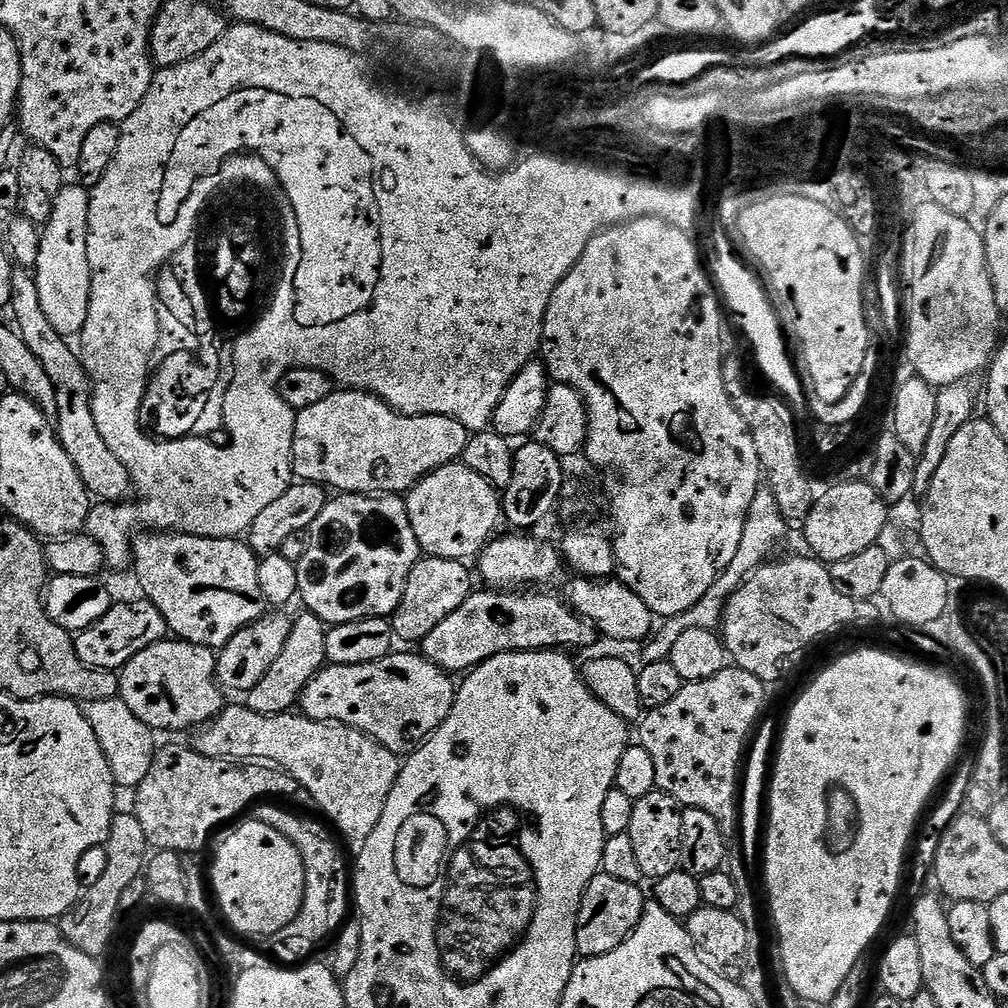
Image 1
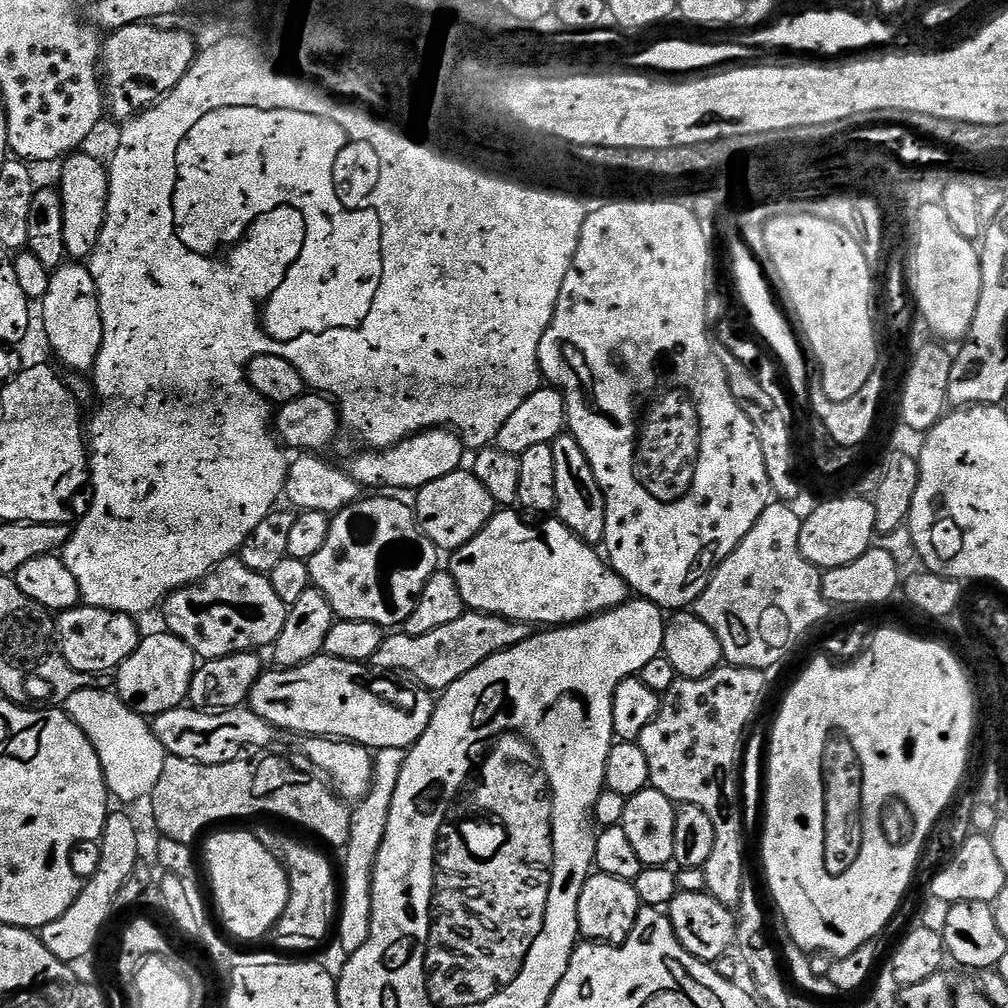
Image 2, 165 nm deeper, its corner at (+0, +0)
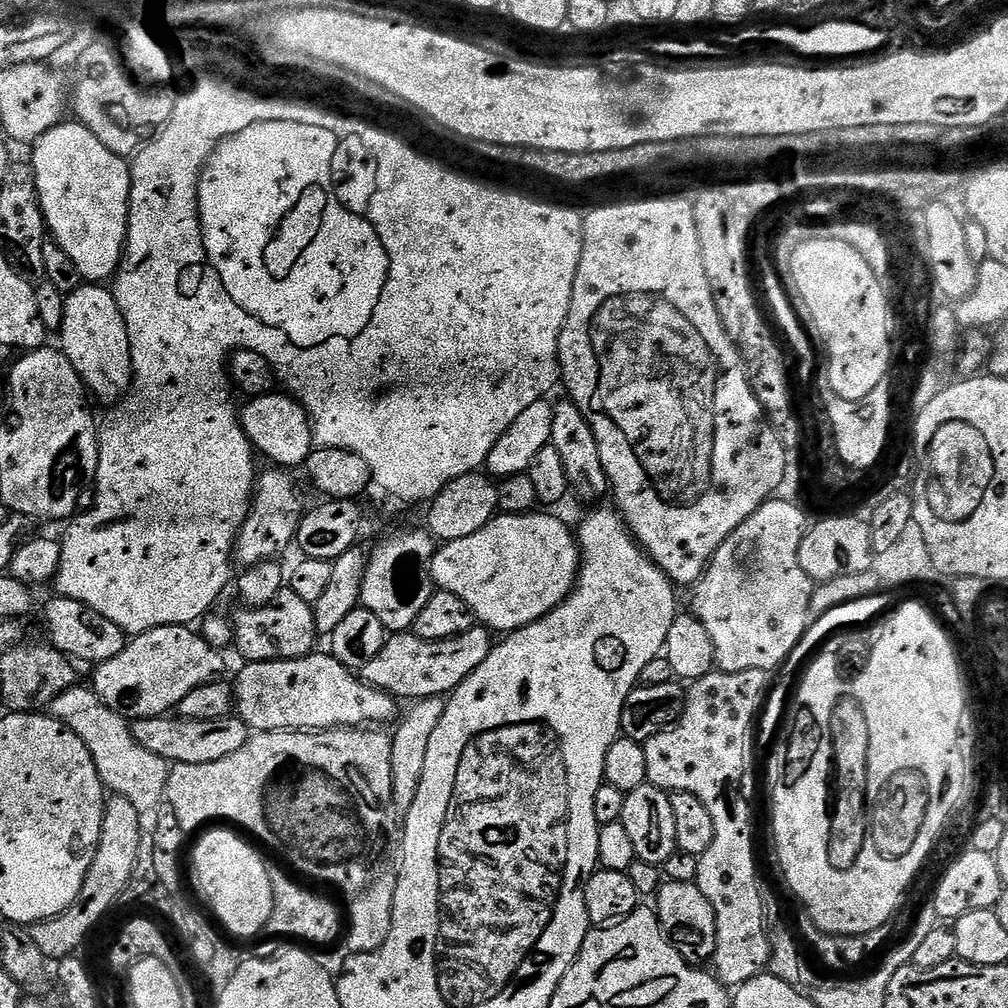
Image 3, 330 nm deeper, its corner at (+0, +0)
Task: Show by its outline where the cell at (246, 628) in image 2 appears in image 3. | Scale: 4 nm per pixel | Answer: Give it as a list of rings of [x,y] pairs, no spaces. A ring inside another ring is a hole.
[[[286,586],[270,602],[261,608],[248,608],[234,617],[234,648],[241,652],[245,661],[257,664],[267,660],[297,660],[313,655],[312,648],[318,641],[313,605],[302,602],[290,586]]]

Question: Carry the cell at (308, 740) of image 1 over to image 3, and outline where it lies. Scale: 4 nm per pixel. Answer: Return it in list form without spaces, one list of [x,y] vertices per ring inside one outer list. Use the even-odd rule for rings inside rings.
[[[236,714],[226,717],[224,720],[172,719],[173,717],[171,715],[155,716],[154,718],[146,718],[145,720],[131,721],[131,725],[134,738],[138,738],[138,742],[141,746],[146,746],[146,750],[150,750],[150,754],[158,754],[158,758],[177,764],[218,762],[218,758],[226,758],[230,754],[234,754],[234,750],[242,750],[242,746],[246,746],[246,742],[250,735],[248,725]]]

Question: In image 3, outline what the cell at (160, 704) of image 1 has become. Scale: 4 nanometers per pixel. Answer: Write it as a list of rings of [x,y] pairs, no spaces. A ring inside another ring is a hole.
[[[182,624],[158,626],[149,632],[133,635],[125,643],[122,654],[118,654],[118,658],[110,658],[106,662],[95,665],[93,672],[96,673],[92,676],[92,684],[96,688],[93,689],[102,703],[110,706],[110,710],[114,710],[129,722],[166,716],[173,710],[179,709],[182,698],[186,698],[190,690],[198,690],[202,686],[213,683],[219,677],[216,675],[224,668],[224,660],[220,656],[223,656],[221,649],[212,648],[203,639],[201,633],[191,627]]]

